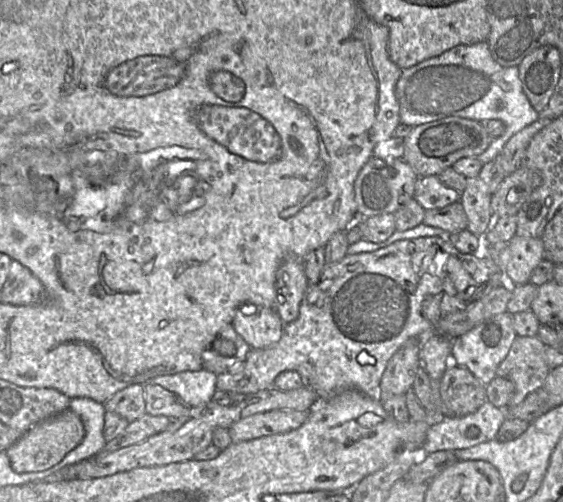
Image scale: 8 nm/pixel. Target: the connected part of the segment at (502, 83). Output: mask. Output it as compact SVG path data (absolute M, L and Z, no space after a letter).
M486 41L471 45L458 45L436 57L429 58L410 68L402 69L396 84L395 94L399 103L400 124L415 127L446 117L461 117L476 121L494 119L503 122L505 126L503 134L494 138L488 148L477 157L483 165L501 153L513 135L539 119L539 113L532 107L523 92L518 67L499 65L493 59Z

